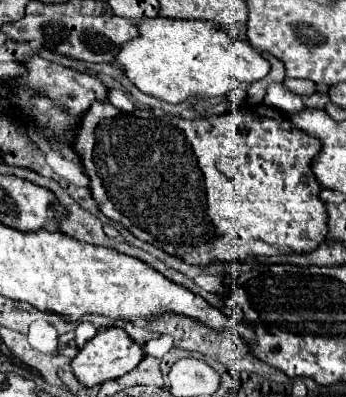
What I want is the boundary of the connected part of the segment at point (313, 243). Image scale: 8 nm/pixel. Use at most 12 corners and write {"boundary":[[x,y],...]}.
{"boundary":[[93,103],[103,215],[189,265],[327,237],[319,139]]}

